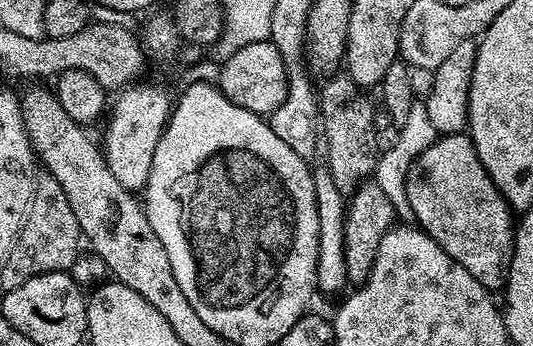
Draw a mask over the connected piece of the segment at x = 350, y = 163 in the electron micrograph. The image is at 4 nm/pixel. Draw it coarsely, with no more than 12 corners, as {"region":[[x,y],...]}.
{"region":[[350,76],[324,80],[321,136],[347,194],[377,163],[375,108]]}

